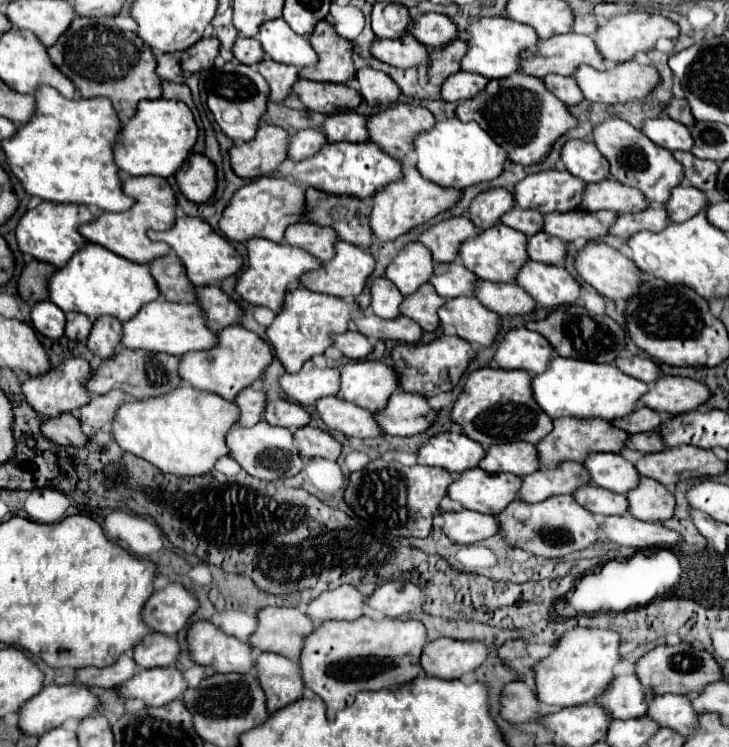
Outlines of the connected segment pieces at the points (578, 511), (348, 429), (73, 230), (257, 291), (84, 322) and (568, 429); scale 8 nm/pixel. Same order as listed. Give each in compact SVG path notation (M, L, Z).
M551 496L537 504L513 500L503 512L495 516L495 520L499 524L499 534L509 546L549 558L565 556L597 542L599 518L579 506L573 496Z
M335 396L319 398L315 402L315 410L329 432L341 432L349 438L375 438L381 434L369 410L357 408L345 400L337 400Z
M41 202L37 208L27 210L17 228L15 228L15 236L17 236L17 246L23 254L29 254L41 262L53 264L57 268L61 268L61 264L65 264L65 260L69 260L69 256L73 256L73 252L77 252L77 248L81 248L83 242L87 242L77 228L83 222L93 220L93 212L83 206L83 204L55 204L55 202Z
M251 238L245 242L245 248L247 248L247 264L235 284L235 292L245 302L253 306L267 306L273 312L281 310L287 286L291 282L299 280L303 272L309 272L321 266L321 262L313 260L313 256L309 256L307 252L301 252L299 248L287 248L287 244L277 244L265 238Z
M65 312L65 318L67 318L65 336L71 338L71 340L85 342L87 336L89 336L89 332L91 332L93 322L85 314L81 314L81 312Z
M557 418L553 420L553 430L535 444L539 464L545 468L553 468L553 464L559 464L561 460L577 460L583 462L589 452L619 452L623 448L623 442L629 434L621 432L619 428L611 428L611 424L603 418Z

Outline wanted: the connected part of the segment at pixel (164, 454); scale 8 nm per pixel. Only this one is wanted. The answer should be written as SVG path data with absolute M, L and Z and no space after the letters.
M179 386L163 396L153 396L153 398L127 398L125 404L115 412L111 434L119 448L125 452L131 452L153 466L157 466L165 474L177 474L177 476L201 476L209 472L215 464L217 458L227 456L229 450L225 448L225 432L233 428L233 420L237 420L237 406L219 394L213 392L203 392L193 386Z

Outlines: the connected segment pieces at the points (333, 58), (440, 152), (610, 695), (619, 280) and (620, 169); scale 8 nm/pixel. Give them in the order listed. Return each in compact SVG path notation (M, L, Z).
M325 20L317 22L309 38L313 50L317 52L317 62L299 70L299 78L315 82L349 82L353 78L355 66L351 60L353 44L335 34L333 26Z
M457 118L437 120L433 128L419 132L413 138L413 152L417 156L417 170L423 178L457 190L497 178L507 160L505 150L495 144L493 138L479 128L479 124L461 122Z
M635 674L617 676L613 688L601 696L599 704L613 712L613 718L639 718L649 710L649 702L655 698L651 688L645 688Z
M603 242L583 244L577 250L573 266L587 284L591 284L601 296L605 296L609 300L627 300L629 296L633 296L633 292L637 292L637 282L643 280L643 274L637 270L637 266L629 258L625 258L619 250L615 250Z
M609 118L609 120L595 124L593 132L591 132L591 140L595 142L595 146L603 154L603 158L609 162L611 176L625 186L639 188L643 192L643 196L651 202L651 206L657 206L657 204L663 204L665 200L669 200L669 188L681 184L681 180L683 180L681 164L677 164L677 160L673 160L671 152L653 144L641 130L633 128L629 122L625 122L621 118Z

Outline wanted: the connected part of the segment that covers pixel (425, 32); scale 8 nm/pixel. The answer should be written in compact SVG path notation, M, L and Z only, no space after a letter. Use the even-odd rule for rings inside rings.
M425 12L421 16L413 16L409 28L407 28L421 44L433 46L431 60L439 58L441 54L441 46L445 46L447 42L451 42L457 36L457 28L455 24L437 12Z

